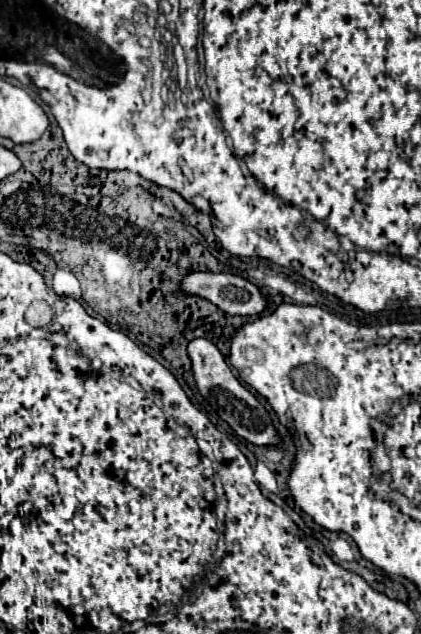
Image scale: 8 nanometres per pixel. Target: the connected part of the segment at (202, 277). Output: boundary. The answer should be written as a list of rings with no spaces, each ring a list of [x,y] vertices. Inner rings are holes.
[[[192,271],[182,277],[180,289],[190,297],[212,301],[228,315],[258,315],[266,307],[258,287],[232,273]]]

